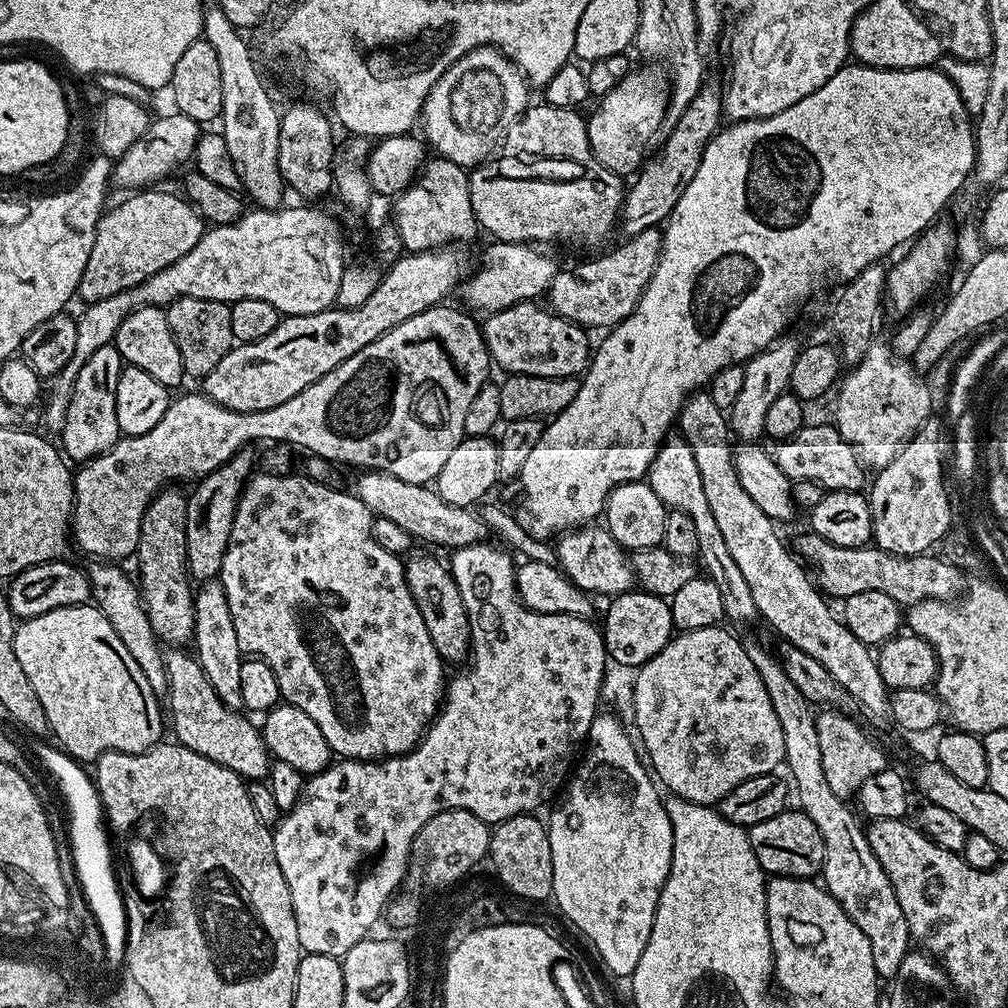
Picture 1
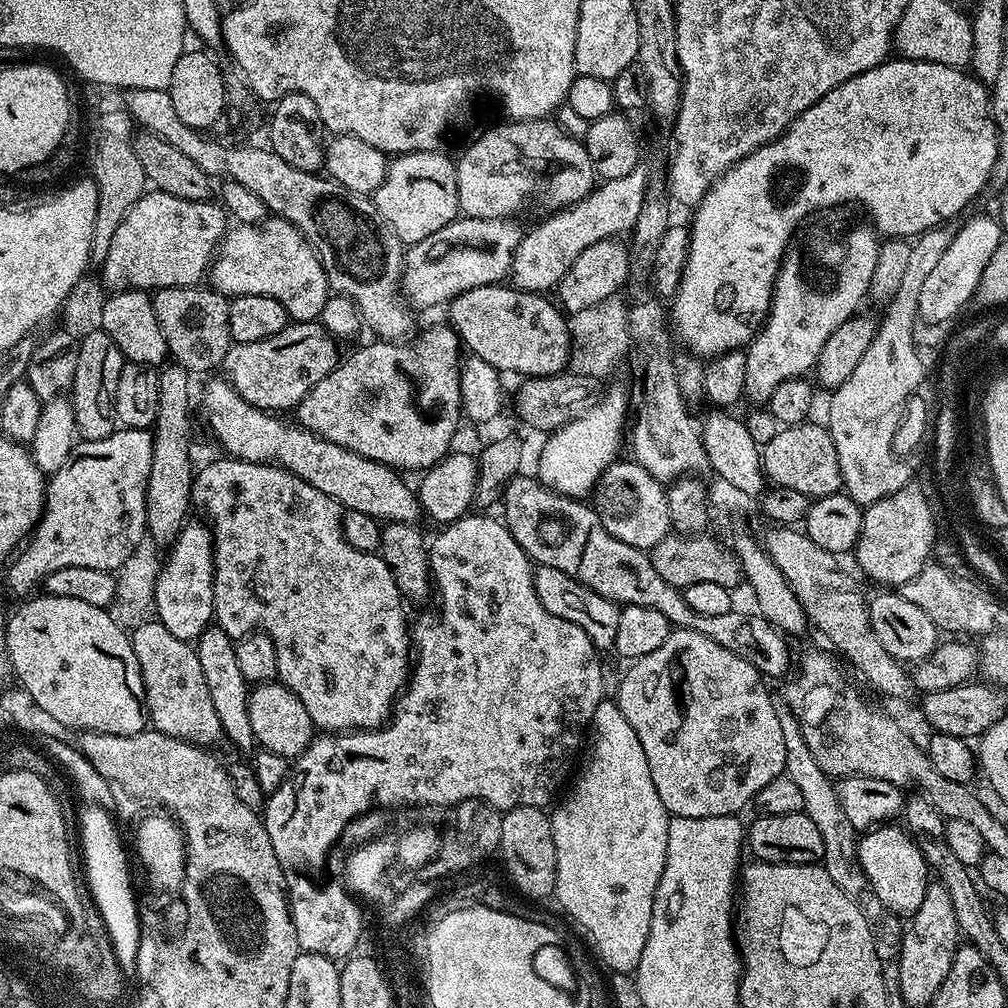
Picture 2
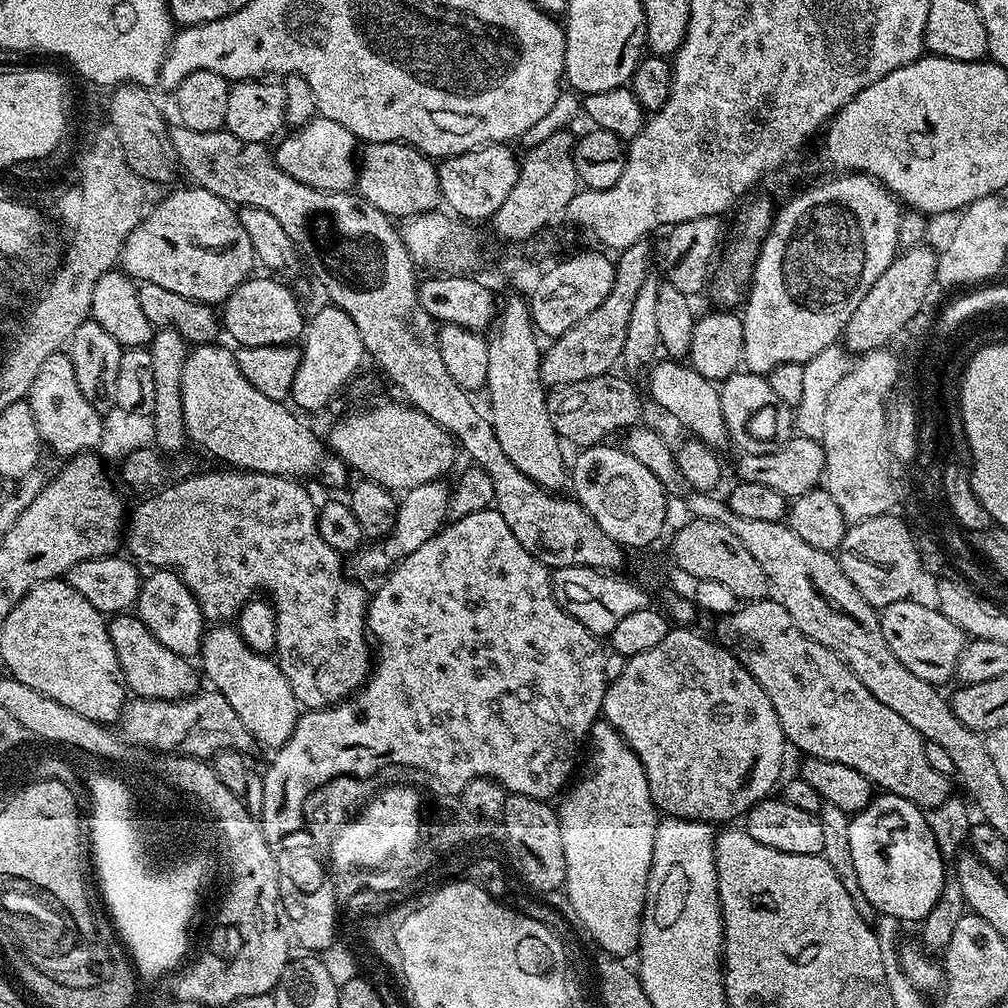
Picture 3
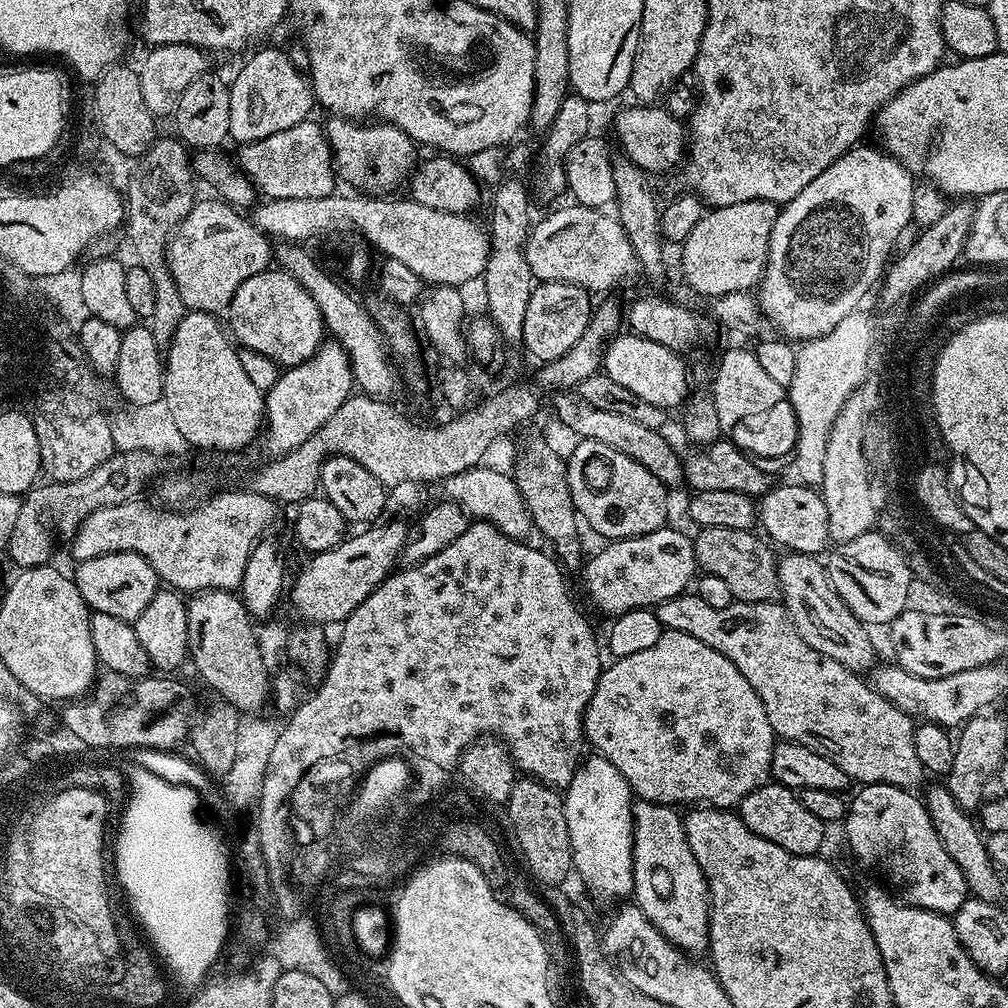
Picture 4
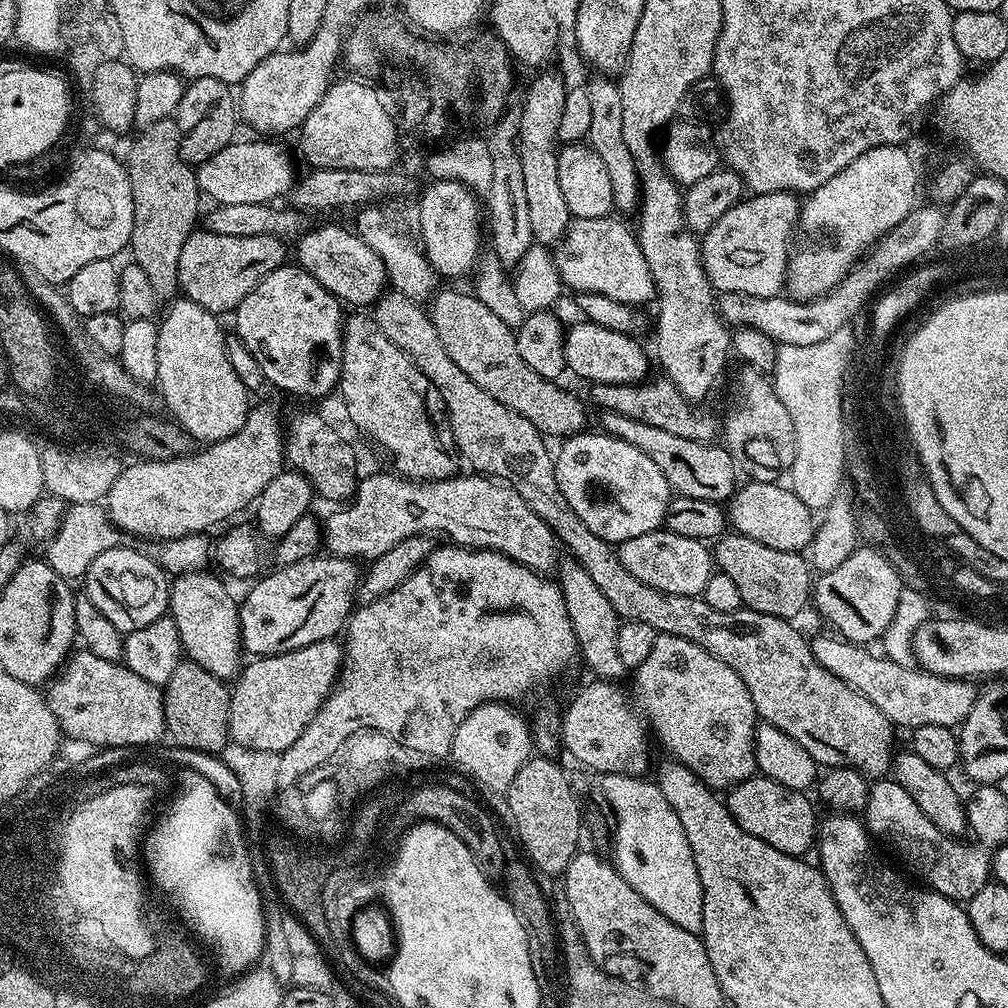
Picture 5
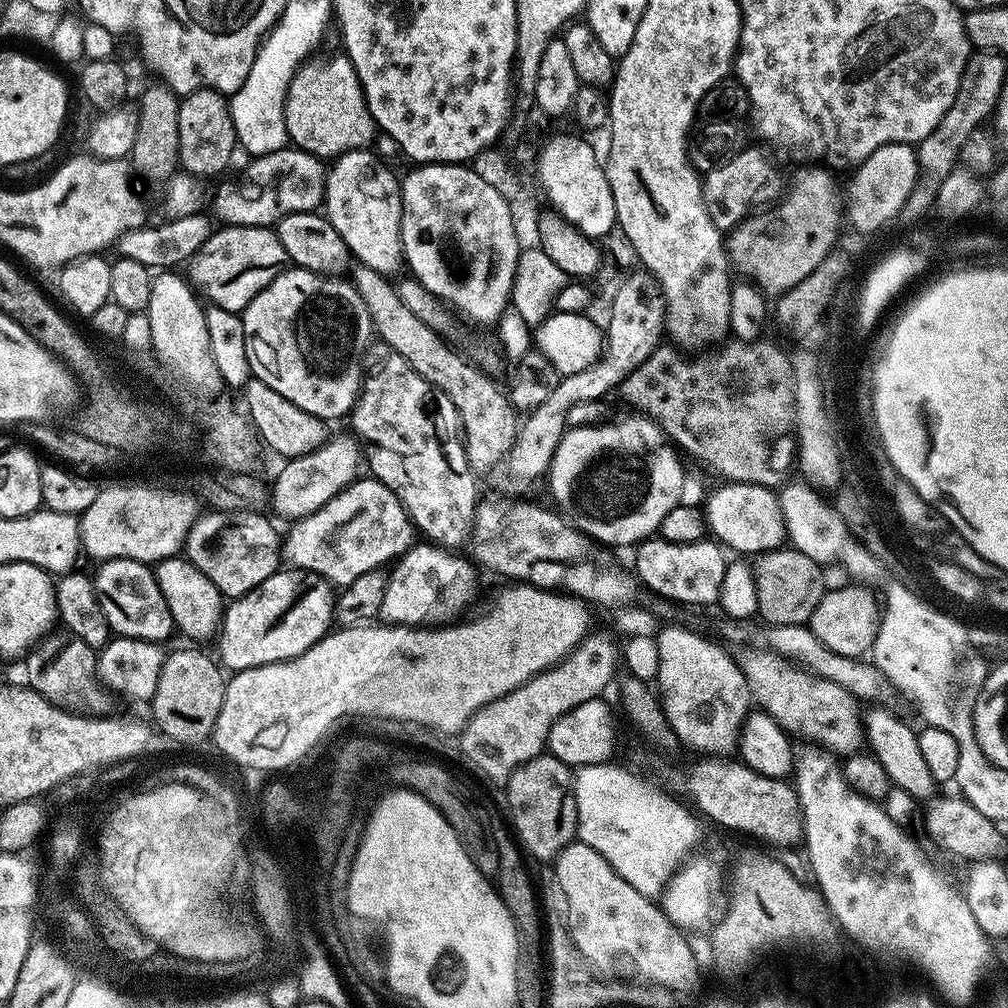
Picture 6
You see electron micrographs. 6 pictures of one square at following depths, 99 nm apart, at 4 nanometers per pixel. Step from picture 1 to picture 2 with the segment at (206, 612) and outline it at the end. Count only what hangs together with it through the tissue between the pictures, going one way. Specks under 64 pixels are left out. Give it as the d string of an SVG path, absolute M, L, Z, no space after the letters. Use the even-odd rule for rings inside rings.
M212 624L205 628L199 636L195 650L201 663L202 674L205 675L207 694L210 695L215 713L218 714L219 724L225 739L229 739L237 750L246 756L251 755L256 743L248 712L250 686L241 676L232 638L215 624Z

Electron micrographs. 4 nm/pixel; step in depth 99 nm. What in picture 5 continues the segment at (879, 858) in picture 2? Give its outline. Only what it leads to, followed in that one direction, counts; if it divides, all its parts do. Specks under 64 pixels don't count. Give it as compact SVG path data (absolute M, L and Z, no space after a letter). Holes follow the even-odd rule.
M894 778L877 779L869 787L862 816L869 833L888 840L907 866L922 879L919 881L932 891L964 904L990 882L992 849L981 844L960 844L964 842L938 830Z

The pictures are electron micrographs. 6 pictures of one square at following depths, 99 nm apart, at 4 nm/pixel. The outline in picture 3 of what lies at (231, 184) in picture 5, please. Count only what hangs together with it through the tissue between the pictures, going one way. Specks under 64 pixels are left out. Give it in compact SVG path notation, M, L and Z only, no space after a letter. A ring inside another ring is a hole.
M317 115L288 133L289 136L274 148L274 155L276 165L290 174L290 178L327 192L346 192L357 183L358 141L350 130L346 130L346 126L338 126L338 122Z

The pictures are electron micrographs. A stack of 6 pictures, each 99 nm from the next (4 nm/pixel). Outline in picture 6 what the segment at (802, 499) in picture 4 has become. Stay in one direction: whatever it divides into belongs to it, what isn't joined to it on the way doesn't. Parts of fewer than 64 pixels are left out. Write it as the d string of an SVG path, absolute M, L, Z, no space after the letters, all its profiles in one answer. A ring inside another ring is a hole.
M724 482L719 485L708 496L708 505L703 505L702 511L705 520L708 521L708 532L725 549L731 550L736 554L748 554L744 552L752 552L751 554L759 554L762 552L770 552L773 548L779 548L785 543L786 533L784 530L784 519L782 518L782 510L777 493L771 488L763 488L757 484L737 484L735 482Z

